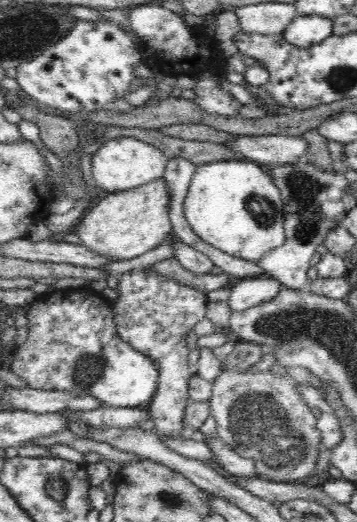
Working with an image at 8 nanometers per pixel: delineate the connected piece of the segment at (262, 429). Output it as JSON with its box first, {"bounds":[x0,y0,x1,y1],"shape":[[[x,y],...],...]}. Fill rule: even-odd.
{"bounds":[211,357,321,482],"shape":[[[219,357],[221,360],[221,375],[217,377],[214,383],[212,383],[212,397],[211,403],[211,415],[216,419],[216,430],[219,437],[226,443],[228,449],[235,450],[241,457],[245,459],[250,459],[255,465],[255,472],[259,474],[259,477],[263,480],[274,480],[275,482],[305,482],[306,479],[313,478],[313,473],[315,466],[317,464],[317,459],[319,459],[319,443],[321,443],[321,432],[319,432],[318,422],[312,413],[312,408],[307,407],[303,402],[301,395],[299,394],[295,380],[291,380],[289,375],[280,377],[274,375],[271,371],[260,372],[260,373],[249,373],[248,370],[233,371],[225,370],[223,368],[223,363],[225,363],[227,357]]]}

